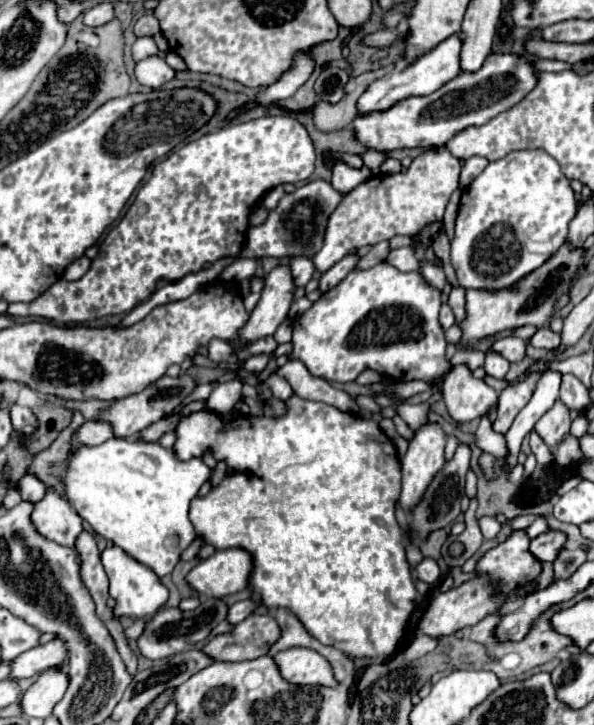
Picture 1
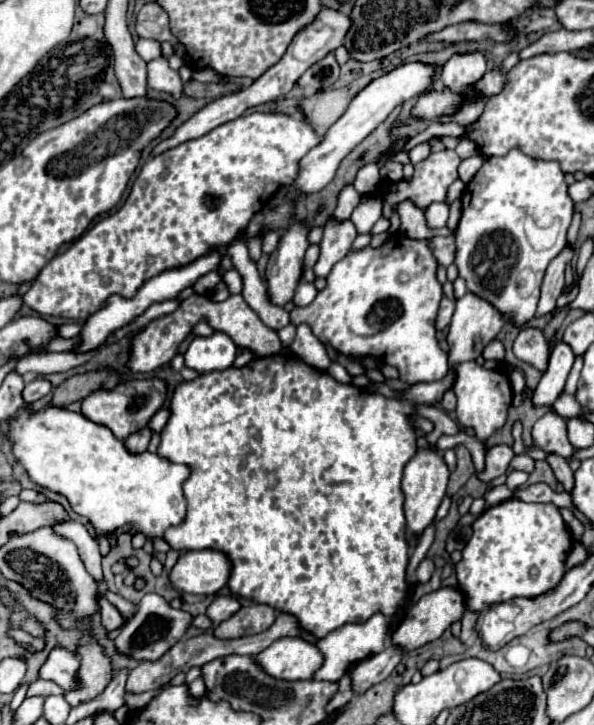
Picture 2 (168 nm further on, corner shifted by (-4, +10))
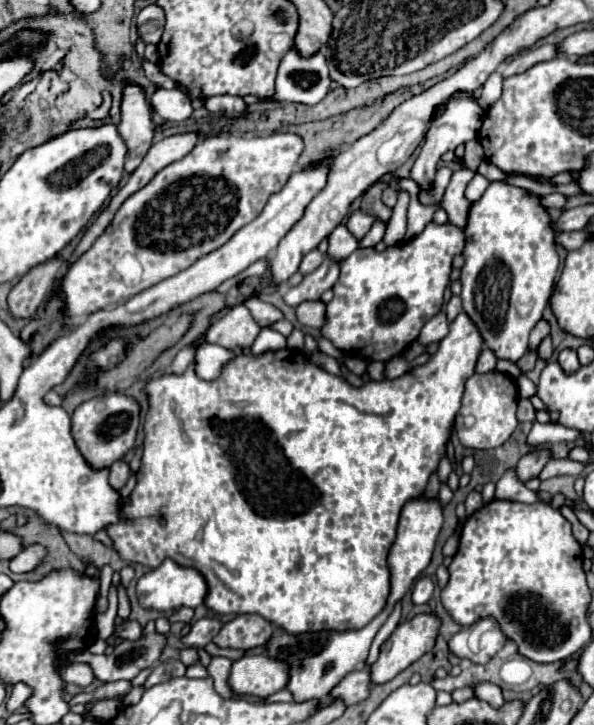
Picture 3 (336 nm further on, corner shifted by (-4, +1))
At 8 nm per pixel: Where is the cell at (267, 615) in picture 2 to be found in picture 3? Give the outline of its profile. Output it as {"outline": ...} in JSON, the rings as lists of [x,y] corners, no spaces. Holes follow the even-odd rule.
{"outline":[[[240,614],[222,626],[222,630],[214,636],[214,644],[220,648],[252,650],[266,644],[272,632],[274,632],[272,624],[262,616]]]}

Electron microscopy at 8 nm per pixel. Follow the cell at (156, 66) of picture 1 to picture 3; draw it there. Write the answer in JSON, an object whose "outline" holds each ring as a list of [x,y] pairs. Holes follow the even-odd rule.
{"outline":[[[156,88],[156,92],[150,96],[150,104],[156,116],[164,122],[182,122],[190,118],[194,112],[190,98],[182,94],[178,88],[172,88],[172,90]]]}

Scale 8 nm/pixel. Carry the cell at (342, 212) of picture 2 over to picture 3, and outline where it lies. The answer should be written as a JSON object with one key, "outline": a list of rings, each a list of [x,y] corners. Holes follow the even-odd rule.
{"outline":[[[344,224],[336,226],[330,236],[328,236],[328,256],[332,256],[334,260],[344,260],[348,258],[356,248],[358,248],[358,240],[348,232],[348,228]]]}

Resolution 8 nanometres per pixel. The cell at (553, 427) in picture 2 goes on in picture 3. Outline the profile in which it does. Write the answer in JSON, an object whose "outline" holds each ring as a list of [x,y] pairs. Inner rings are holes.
{"outline":[[[536,448],[536,450],[528,452],[528,454],[522,456],[520,462],[516,464],[518,478],[520,478],[522,482],[526,482],[526,480],[530,480],[530,478],[536,478],[550,458],[552,458],[552,450],[548,450],[548,448],[540,448],[540,450]]]}

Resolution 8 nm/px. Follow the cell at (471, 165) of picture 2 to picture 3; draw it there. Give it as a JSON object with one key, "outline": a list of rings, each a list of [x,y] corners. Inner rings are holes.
{"outline":[[[460,168],[454,172],[452,180],[450,180],[450,186],[446,188],[446,194],[442,198],[442,202],[438,204],[438,208],[444,208],[448,212],[448,222],[458,226],[458,228],[464,228],[466,226],[466,218],[468,218],[468,208],[470,208],[470,202],[464,200],[464,188],[468,186],[468,182],[474,178],[474,170],[470,168]]]}

